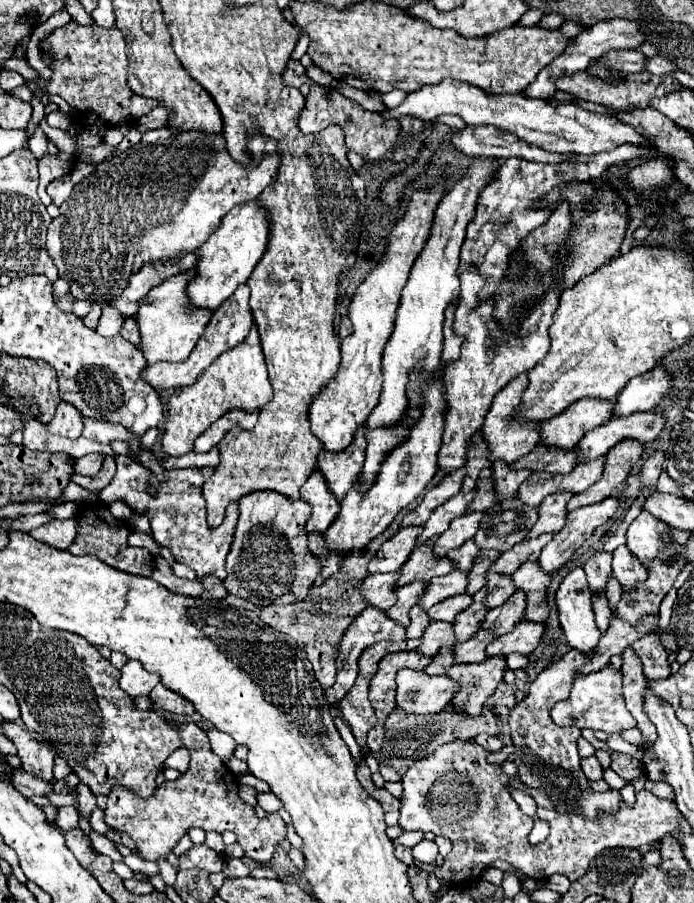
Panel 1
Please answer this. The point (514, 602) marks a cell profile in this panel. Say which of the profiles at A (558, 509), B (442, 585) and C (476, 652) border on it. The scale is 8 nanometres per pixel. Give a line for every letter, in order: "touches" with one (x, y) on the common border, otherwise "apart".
A: apart
B: apart
C: touches (488, 631)

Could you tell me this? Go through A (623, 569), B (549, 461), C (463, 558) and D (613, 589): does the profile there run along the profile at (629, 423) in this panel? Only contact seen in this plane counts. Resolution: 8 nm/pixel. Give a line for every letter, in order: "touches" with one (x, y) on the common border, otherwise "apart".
A: apart
B: touches (576, 455)
C: apart
D: apart

